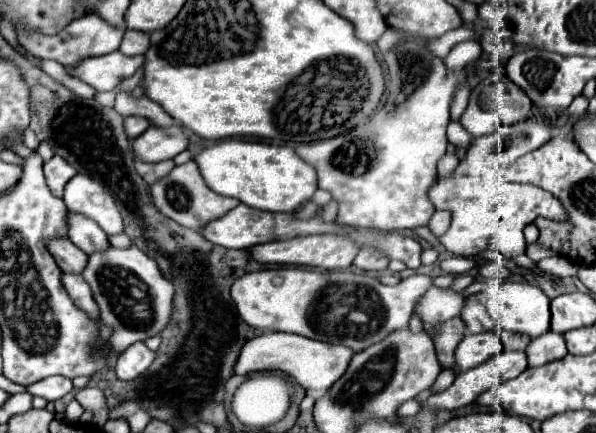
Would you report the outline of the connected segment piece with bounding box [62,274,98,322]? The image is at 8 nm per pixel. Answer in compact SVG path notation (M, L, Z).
M62 274L62 284L68 292L68 296L74 300L78 308L82 308L92 320L98 322L98 306L92 298L92 290L84 282L82 274Z

